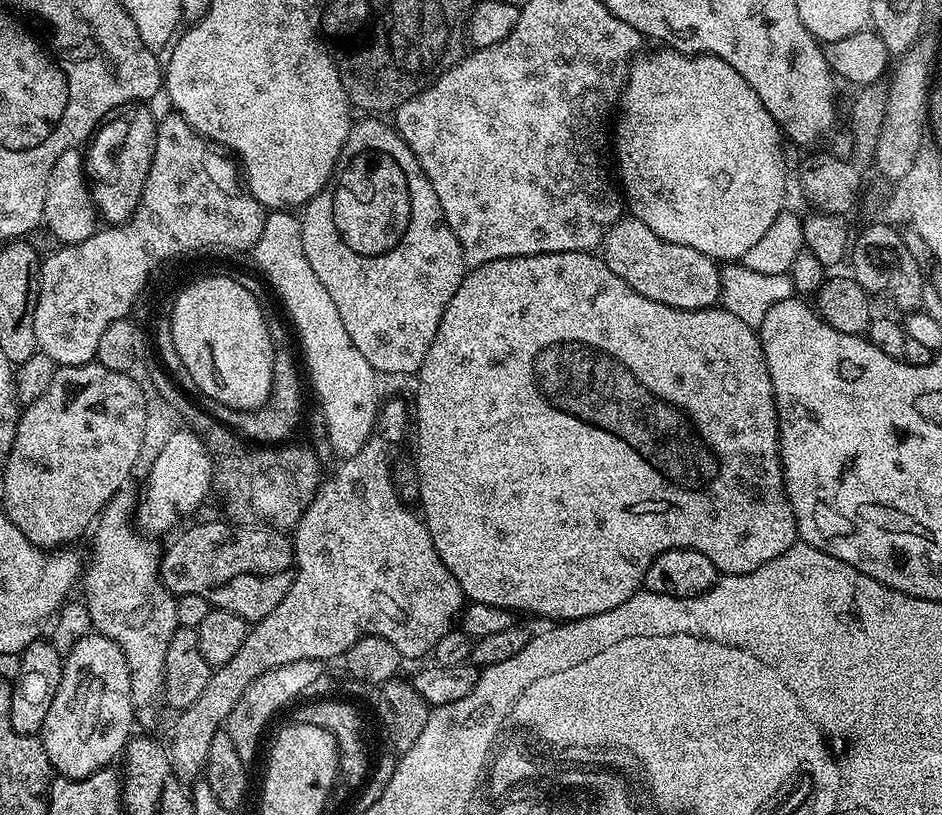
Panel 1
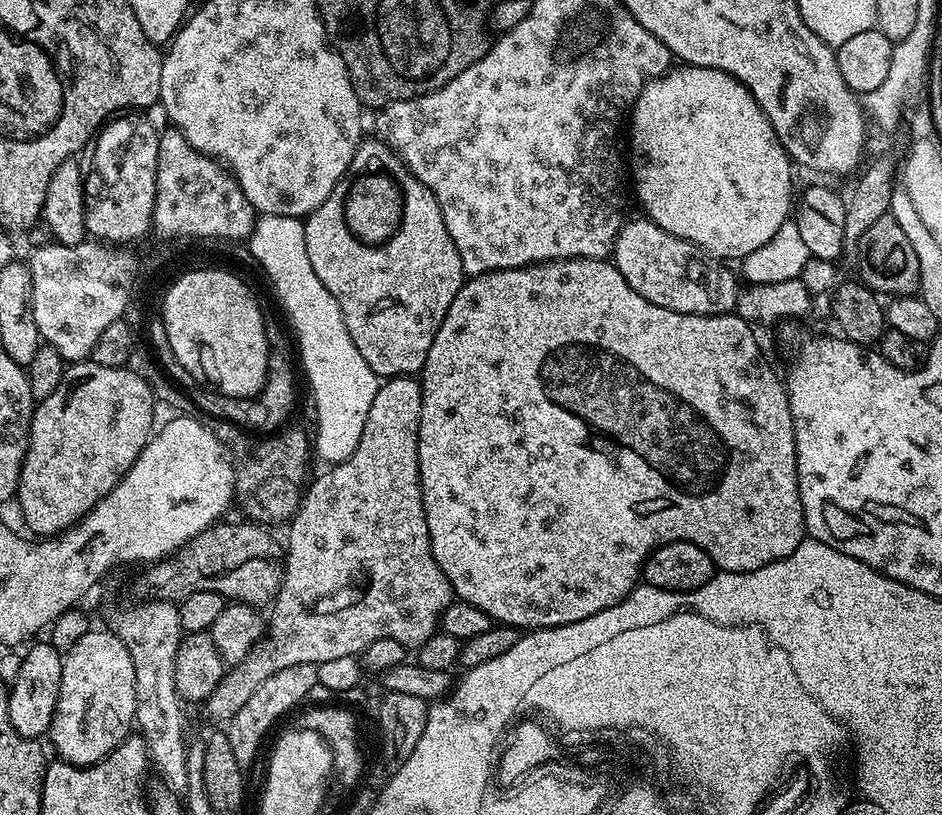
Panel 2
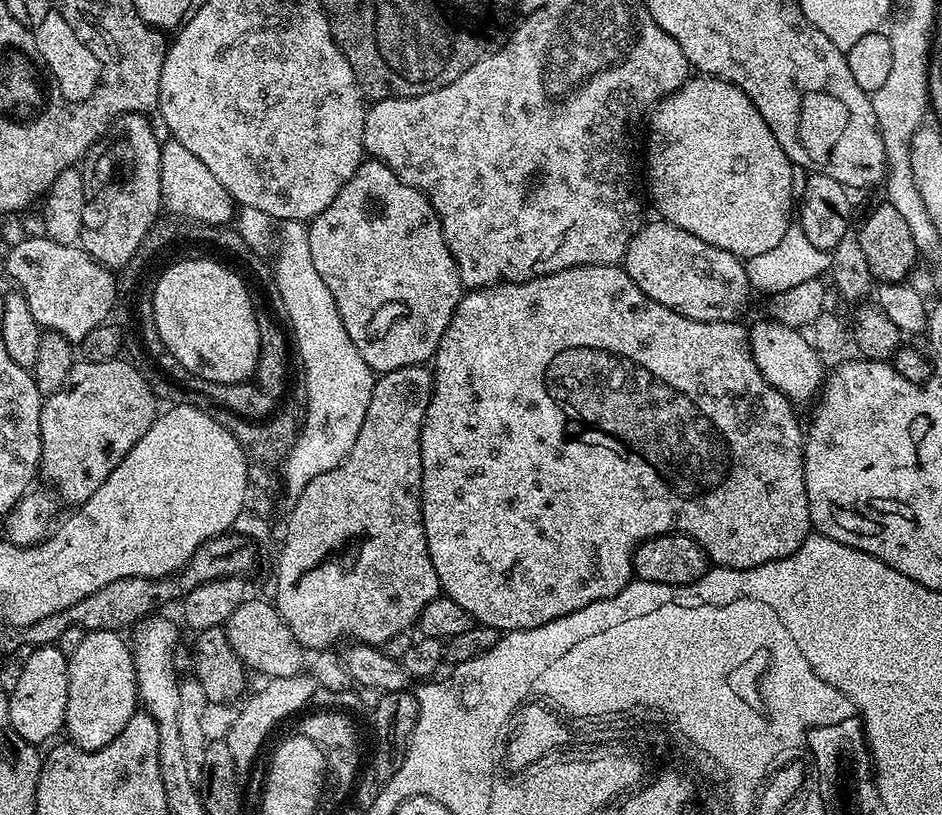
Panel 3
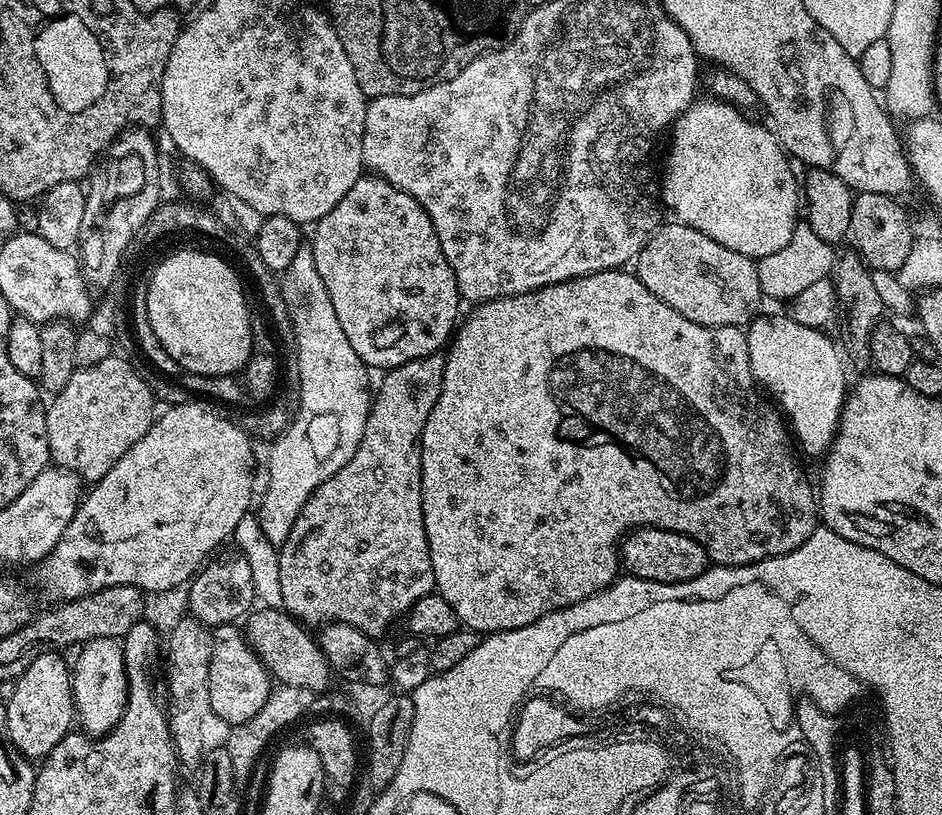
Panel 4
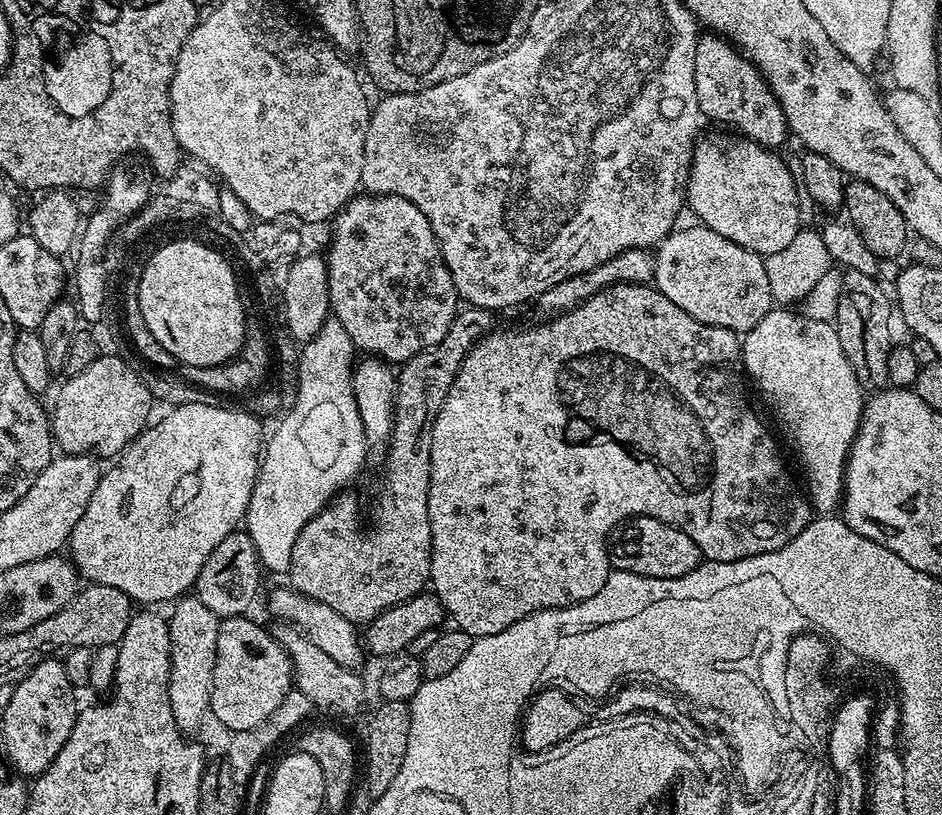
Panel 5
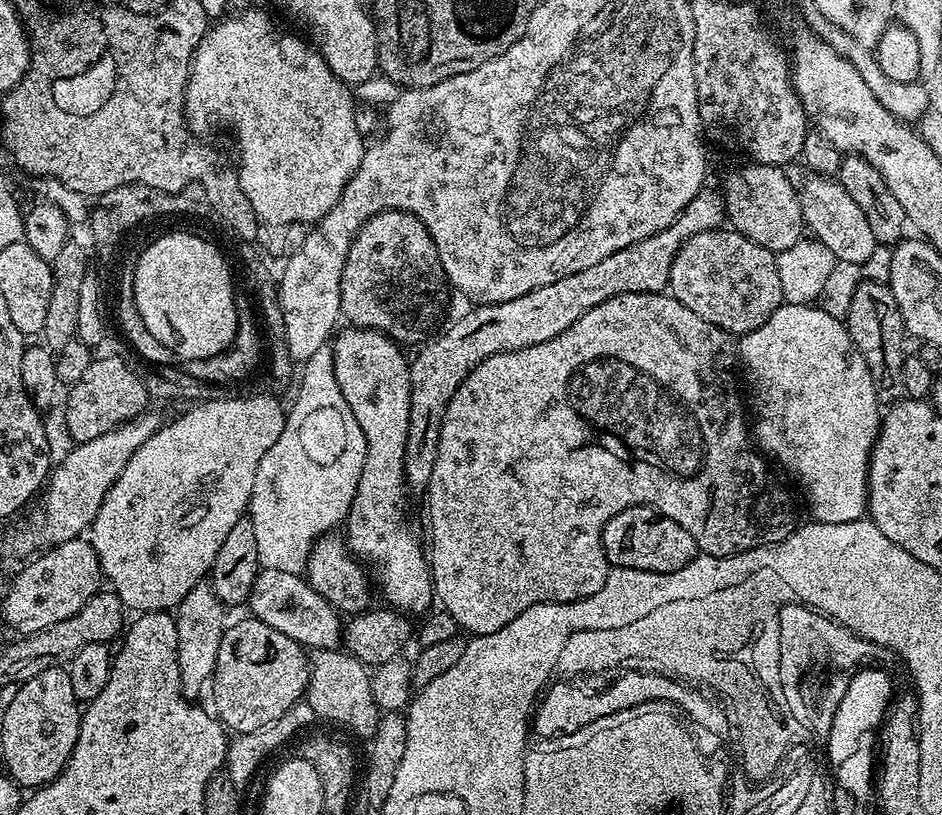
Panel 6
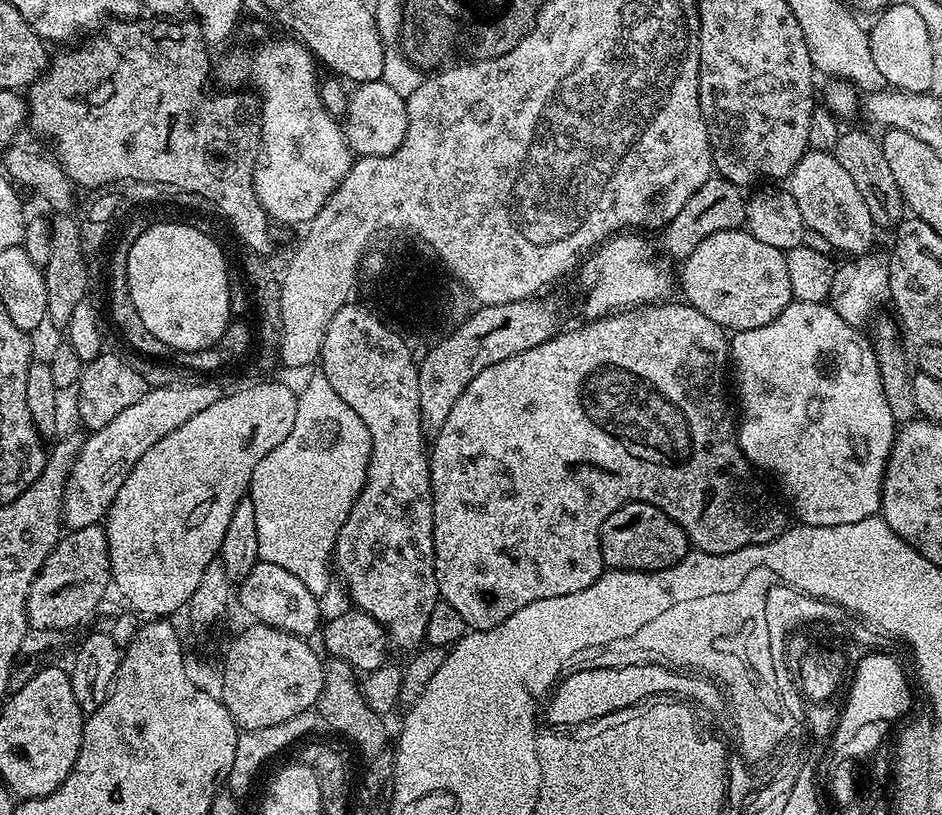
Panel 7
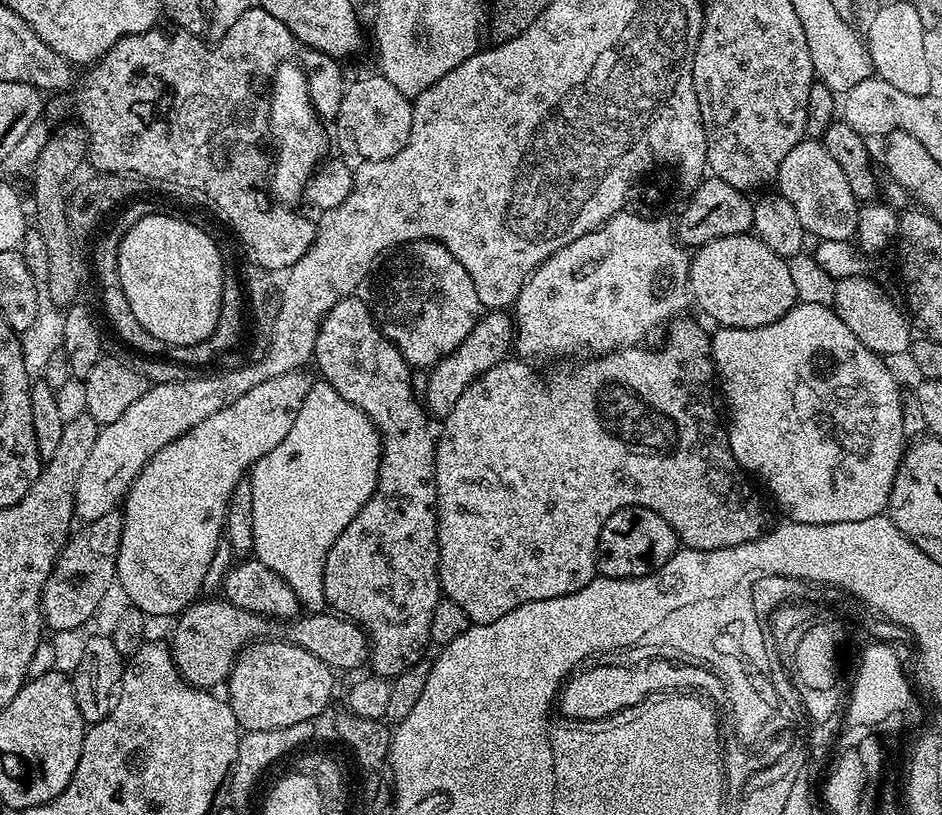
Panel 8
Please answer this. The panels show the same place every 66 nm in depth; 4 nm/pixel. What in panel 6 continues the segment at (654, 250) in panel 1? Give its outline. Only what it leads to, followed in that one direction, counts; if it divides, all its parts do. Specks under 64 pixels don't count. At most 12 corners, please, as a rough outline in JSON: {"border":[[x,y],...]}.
{"border":[[694,234],[670,295],[739,338],[784,303],[776,253]]}

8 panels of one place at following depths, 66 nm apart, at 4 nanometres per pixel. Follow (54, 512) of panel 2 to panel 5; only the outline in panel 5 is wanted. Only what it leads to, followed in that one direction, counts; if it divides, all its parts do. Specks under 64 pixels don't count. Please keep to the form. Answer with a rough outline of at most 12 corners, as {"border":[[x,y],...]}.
{"border":[[125,357],[65,379],[50,408],[61,453],[115,457],[154,401]]}

